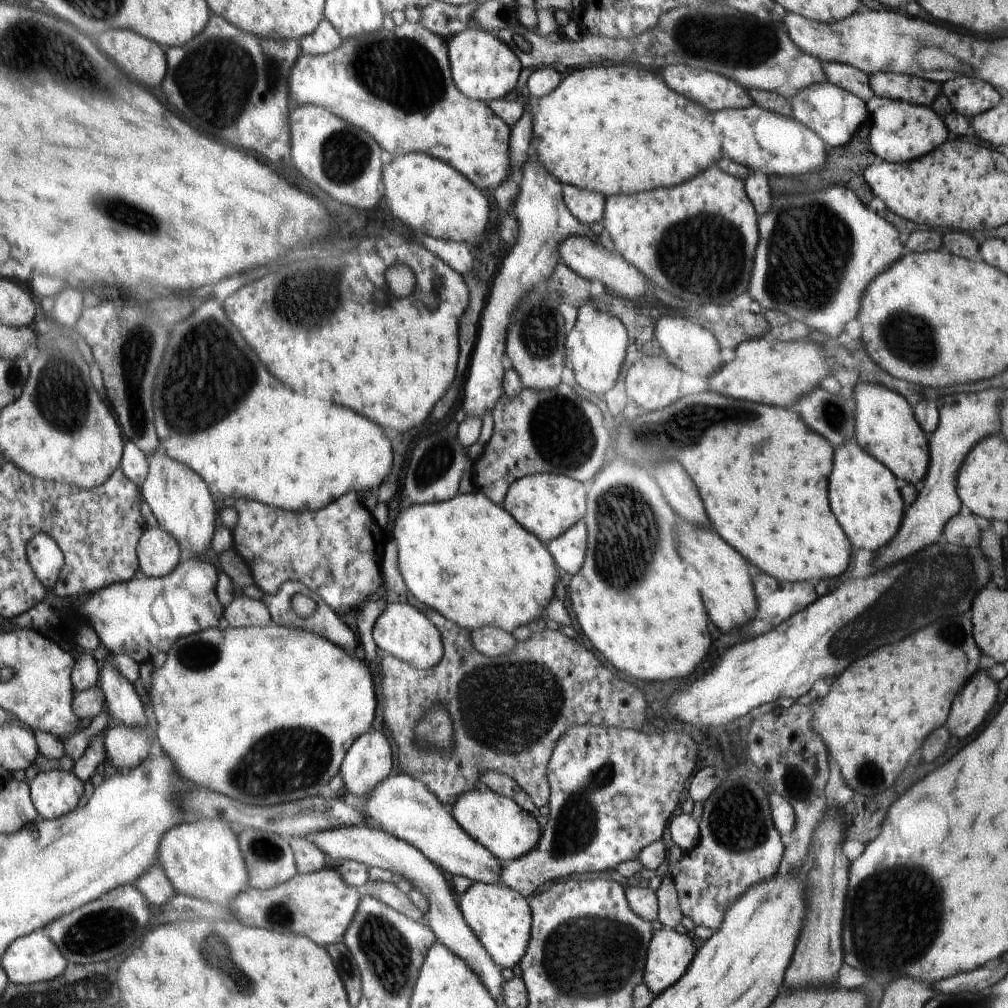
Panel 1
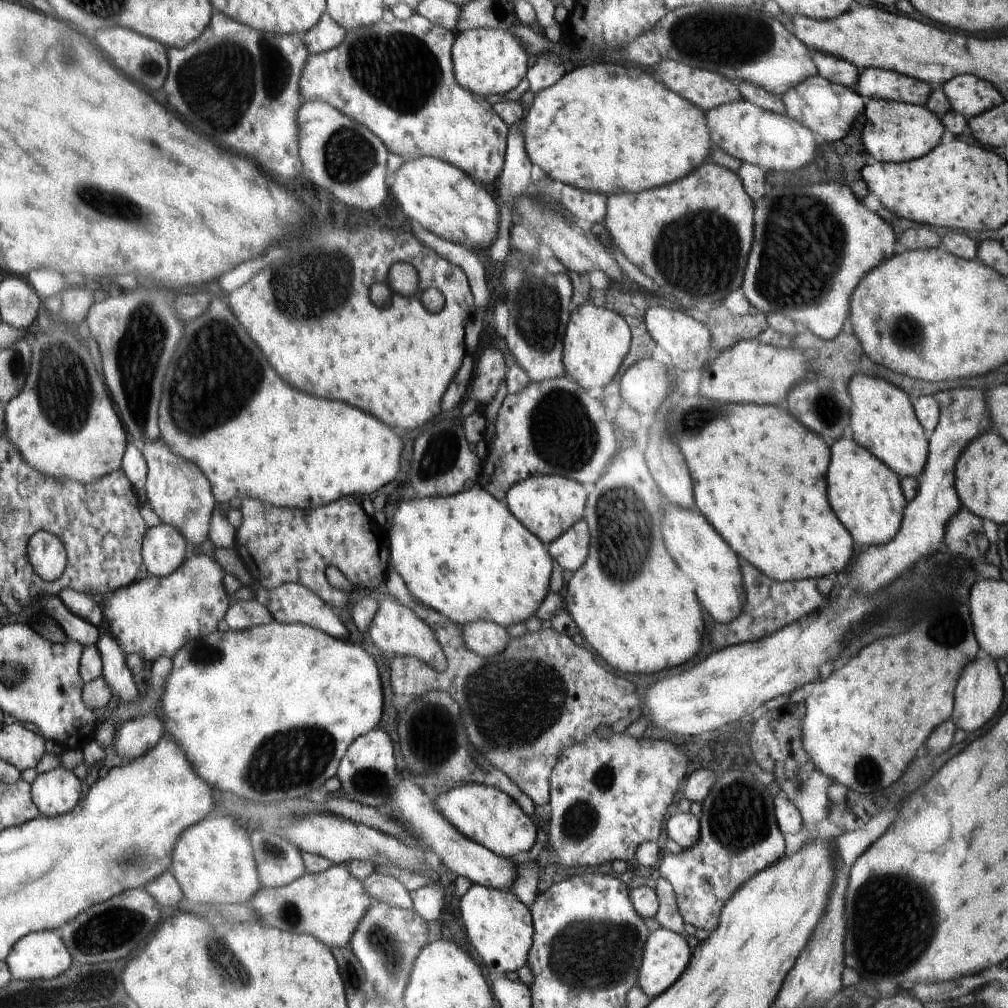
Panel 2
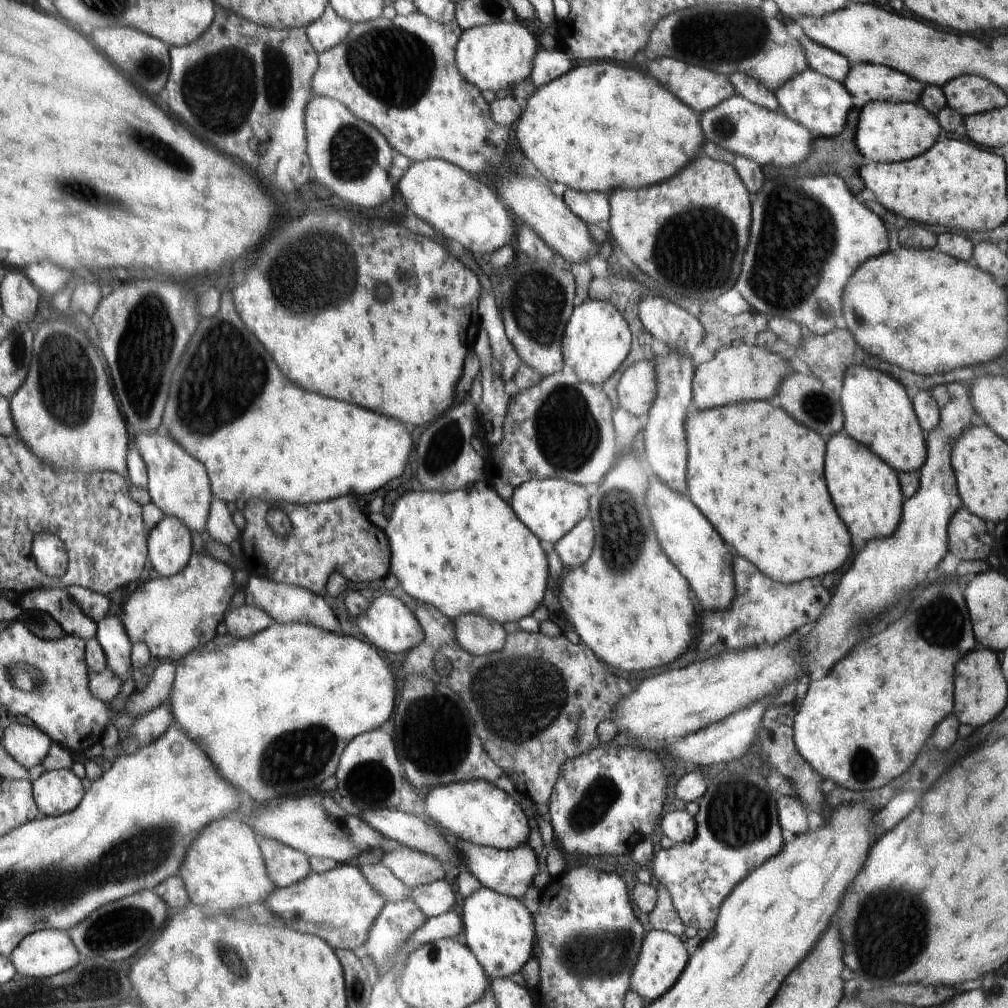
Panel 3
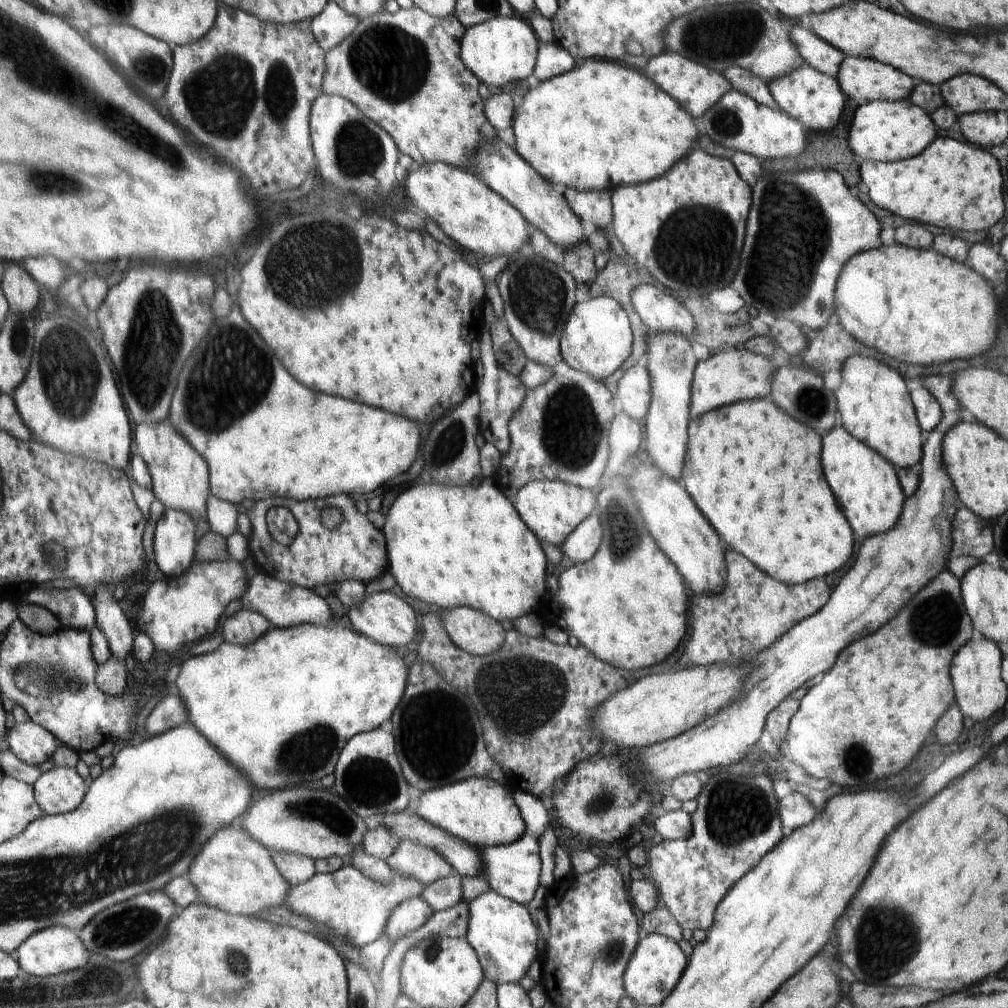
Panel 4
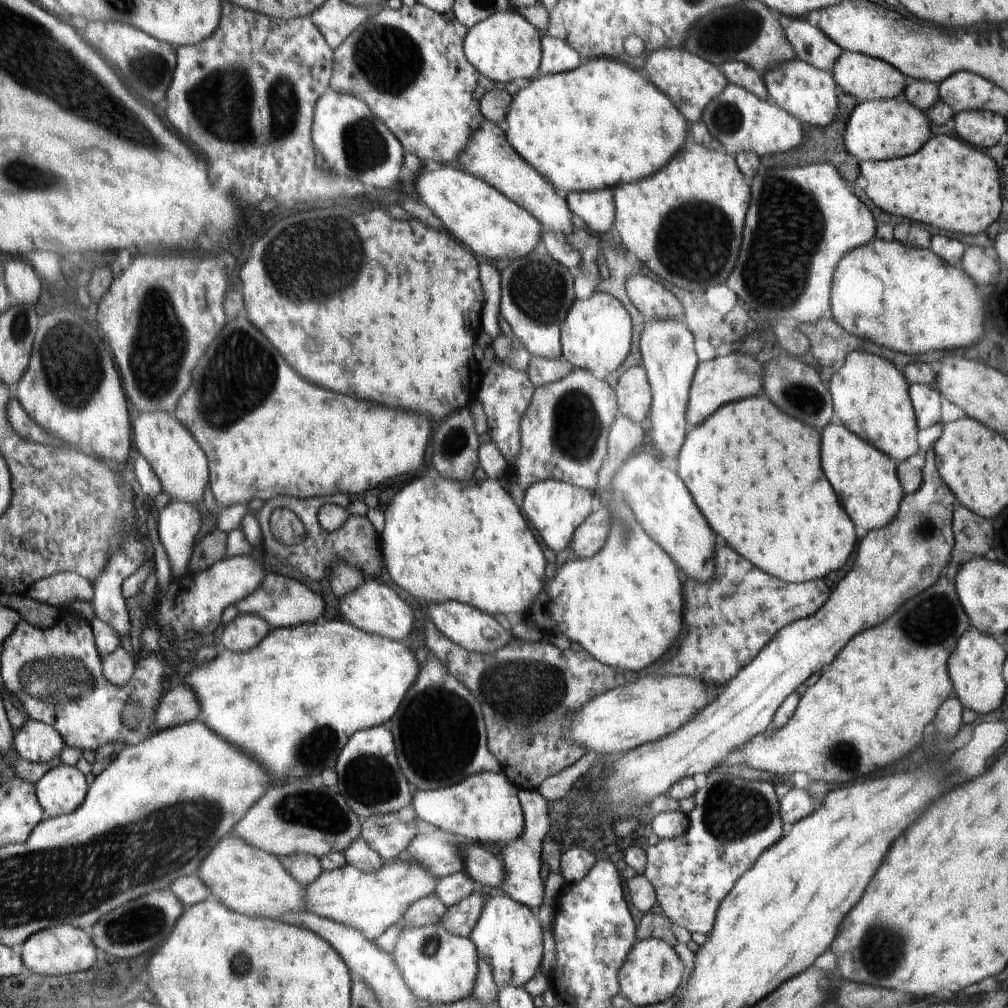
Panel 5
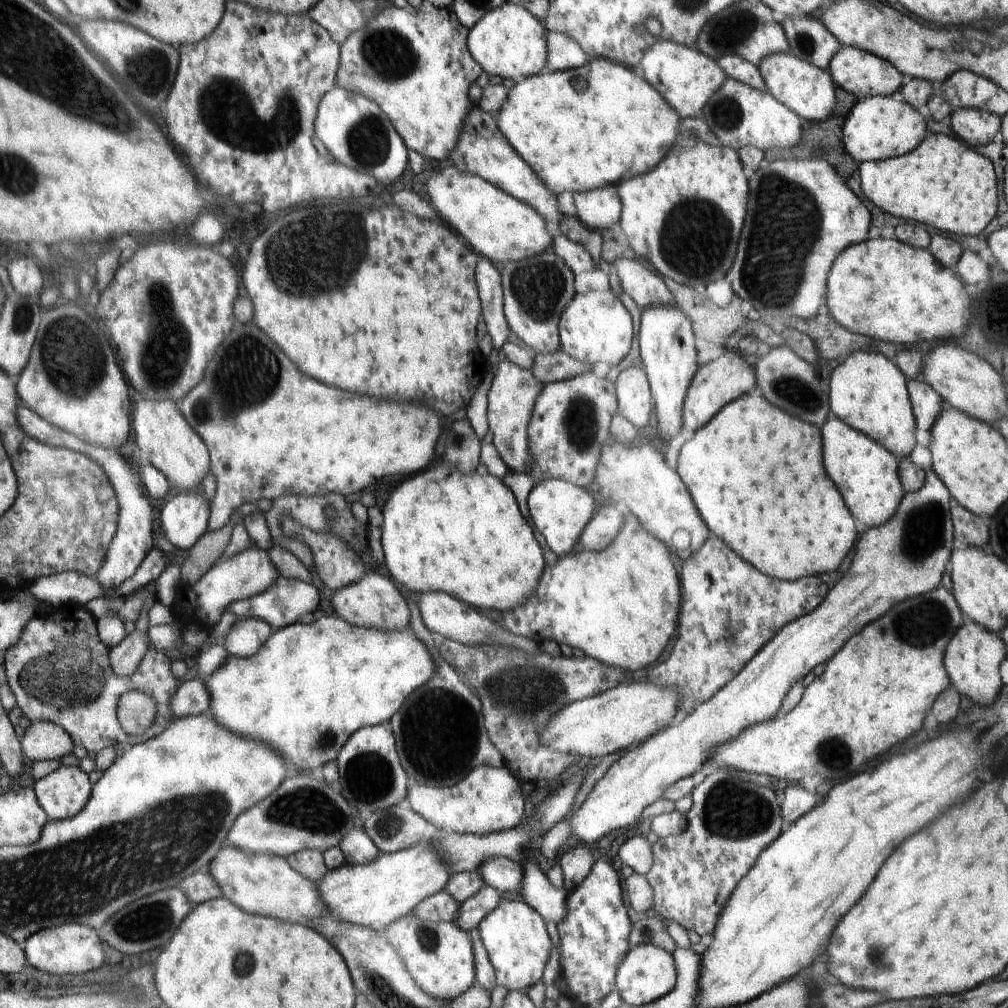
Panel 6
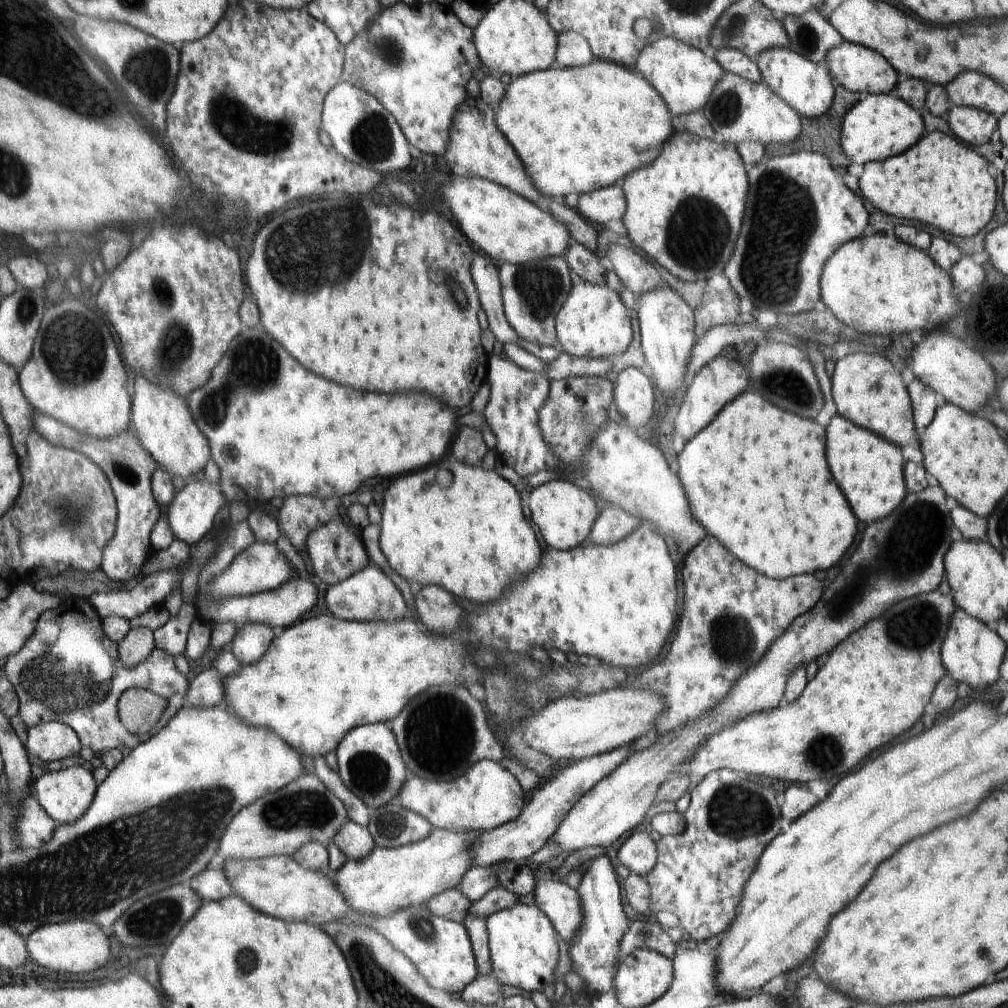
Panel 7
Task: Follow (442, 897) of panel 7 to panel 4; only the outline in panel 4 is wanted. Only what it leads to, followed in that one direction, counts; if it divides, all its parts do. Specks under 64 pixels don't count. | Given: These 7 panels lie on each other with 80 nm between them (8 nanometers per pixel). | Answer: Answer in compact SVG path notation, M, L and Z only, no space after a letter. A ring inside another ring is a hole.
M420 896L410 898L392 913L391 922L383 935L398 941L408 933L418 930L420 926L424 926L434 913L432 906L428 906L428 902L424 902L424 898L420 898Z

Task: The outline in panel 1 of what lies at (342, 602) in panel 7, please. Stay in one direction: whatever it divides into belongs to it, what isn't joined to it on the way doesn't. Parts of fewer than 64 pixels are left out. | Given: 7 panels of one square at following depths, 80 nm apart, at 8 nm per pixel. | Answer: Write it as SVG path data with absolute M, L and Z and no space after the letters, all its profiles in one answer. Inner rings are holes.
M388 603L373 627L373 640L379 651L400 658L416 668L432 669L443 660L443 638L438 642L438 628L410 604Z

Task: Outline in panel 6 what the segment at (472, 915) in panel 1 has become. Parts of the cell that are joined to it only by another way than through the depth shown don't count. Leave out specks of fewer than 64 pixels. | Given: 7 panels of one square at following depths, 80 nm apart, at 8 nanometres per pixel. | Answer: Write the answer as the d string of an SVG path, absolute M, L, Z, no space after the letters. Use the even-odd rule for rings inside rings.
M502 899L477 926L477 933L495 970L497 984L508 990L527 991L542 978L550 956L550 936L544 919L524 901Z

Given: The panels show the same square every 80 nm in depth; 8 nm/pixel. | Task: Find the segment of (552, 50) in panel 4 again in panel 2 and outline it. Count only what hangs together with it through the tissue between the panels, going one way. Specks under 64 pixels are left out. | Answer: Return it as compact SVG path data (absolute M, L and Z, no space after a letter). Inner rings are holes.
M540 55L532 63L528 70L527 78L530 82L530 90L535 94L553 86L564 76L566 69L564 62L557 62L556 58Z

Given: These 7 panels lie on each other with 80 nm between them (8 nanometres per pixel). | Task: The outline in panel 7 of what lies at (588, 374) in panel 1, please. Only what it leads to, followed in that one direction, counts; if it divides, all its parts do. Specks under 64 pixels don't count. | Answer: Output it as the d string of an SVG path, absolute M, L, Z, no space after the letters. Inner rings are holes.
M573 284L555 320L559 348L572 356L614 360L628 350L633 339L629 311L618 293L607 285Z

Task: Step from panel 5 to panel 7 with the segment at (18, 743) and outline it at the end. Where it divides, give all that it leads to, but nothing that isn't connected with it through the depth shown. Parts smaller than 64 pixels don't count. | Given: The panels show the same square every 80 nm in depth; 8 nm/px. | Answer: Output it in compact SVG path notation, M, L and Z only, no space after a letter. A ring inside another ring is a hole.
M48 721L27 727L25 748L45 763L75 757L81 746L80 736L70 725Z

